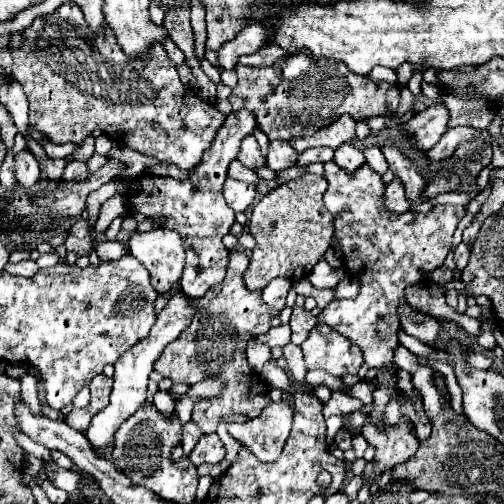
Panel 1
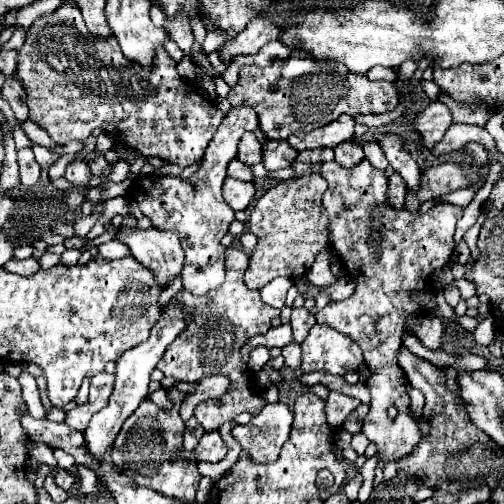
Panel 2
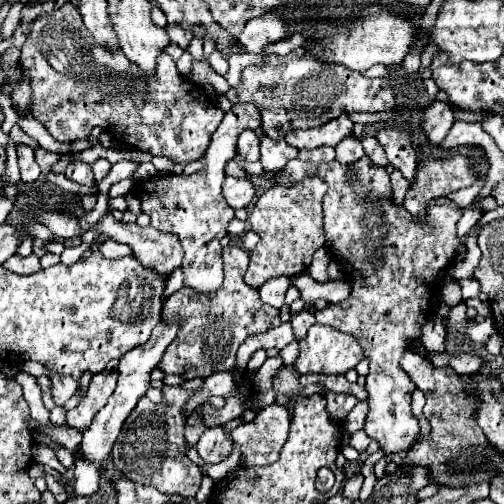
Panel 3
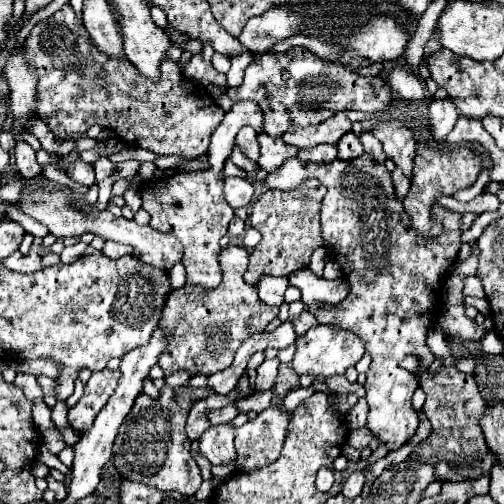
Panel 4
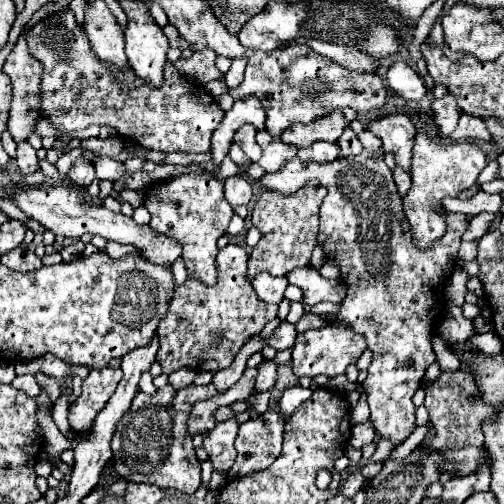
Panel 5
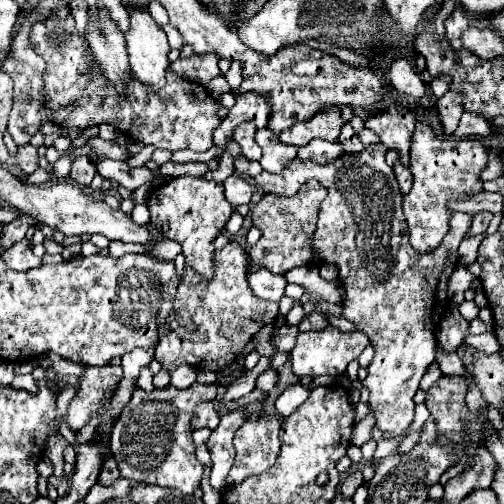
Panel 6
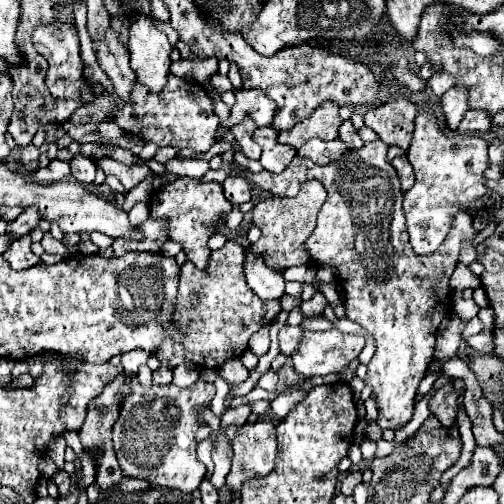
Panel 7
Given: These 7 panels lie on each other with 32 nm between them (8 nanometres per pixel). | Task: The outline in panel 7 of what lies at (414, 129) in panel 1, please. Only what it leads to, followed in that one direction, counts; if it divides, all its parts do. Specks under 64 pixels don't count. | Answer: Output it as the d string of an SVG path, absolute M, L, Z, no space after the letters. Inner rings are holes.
M454 86L440 100L442 100L442 108L444 108L444 116L446 116L448 126L458 128L464 114L468 112L468 88Z

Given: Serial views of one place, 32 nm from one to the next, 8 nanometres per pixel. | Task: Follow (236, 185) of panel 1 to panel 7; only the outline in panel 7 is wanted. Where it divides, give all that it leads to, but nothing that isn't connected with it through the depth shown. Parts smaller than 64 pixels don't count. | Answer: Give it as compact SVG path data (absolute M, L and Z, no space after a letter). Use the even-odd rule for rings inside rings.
M228 176L224 182L222 182L222 188L224 188L224 194L226 198L232 202L232 204L244 204L250 200L250 182L242 176Z

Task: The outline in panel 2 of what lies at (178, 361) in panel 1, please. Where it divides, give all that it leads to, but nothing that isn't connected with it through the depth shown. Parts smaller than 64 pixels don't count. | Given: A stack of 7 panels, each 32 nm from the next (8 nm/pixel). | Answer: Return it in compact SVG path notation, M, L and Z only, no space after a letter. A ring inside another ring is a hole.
M230 246L226 248L226 280L216 292L210 292L208 296L192 296L192 292L180 290L176 294L176 300L184 312L186 328L166 348L158 370L162 370L164 376L174 376L182 382L196 382L212 374L226 374L232 380L230 390L222 396L222 406L216 406L214 400L196 406L194 416L204 430L216 430L224 422L232 422L242 412L250 412L256 416L266 404L260 394L256 394L256 388L250 386L252 378L246 366L240 364L240 348L250 336L268 332L272 318L280 316L280 310L266 306L260 300L258 290L250 290L244 284L242 278L248 266L248 254L236 246Z

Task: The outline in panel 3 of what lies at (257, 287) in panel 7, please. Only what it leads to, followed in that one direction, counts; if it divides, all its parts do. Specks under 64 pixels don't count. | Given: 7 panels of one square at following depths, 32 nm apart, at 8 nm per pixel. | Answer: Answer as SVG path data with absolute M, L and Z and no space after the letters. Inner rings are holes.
M270 278L270 280L266 280L266 282L258 288L260 300L262 300L264 304L274 306L274 308L282 308L282 304L284 304L284 294L286 294L288 286L290 286L290 278Z

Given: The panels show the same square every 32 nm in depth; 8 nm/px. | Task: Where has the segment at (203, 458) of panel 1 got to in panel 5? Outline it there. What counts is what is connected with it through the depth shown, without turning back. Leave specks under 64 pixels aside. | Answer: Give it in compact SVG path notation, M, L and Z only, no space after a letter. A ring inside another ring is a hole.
M236 416L218 422L214 430L210 430L210 434L204 438L204 448L214 464L214 472L212 472L212 480L210 486L212 488L224 488L226 486L226 472L232 468L234 458L236 458L236 448L234 448L234 436L238 432L238 420Z

